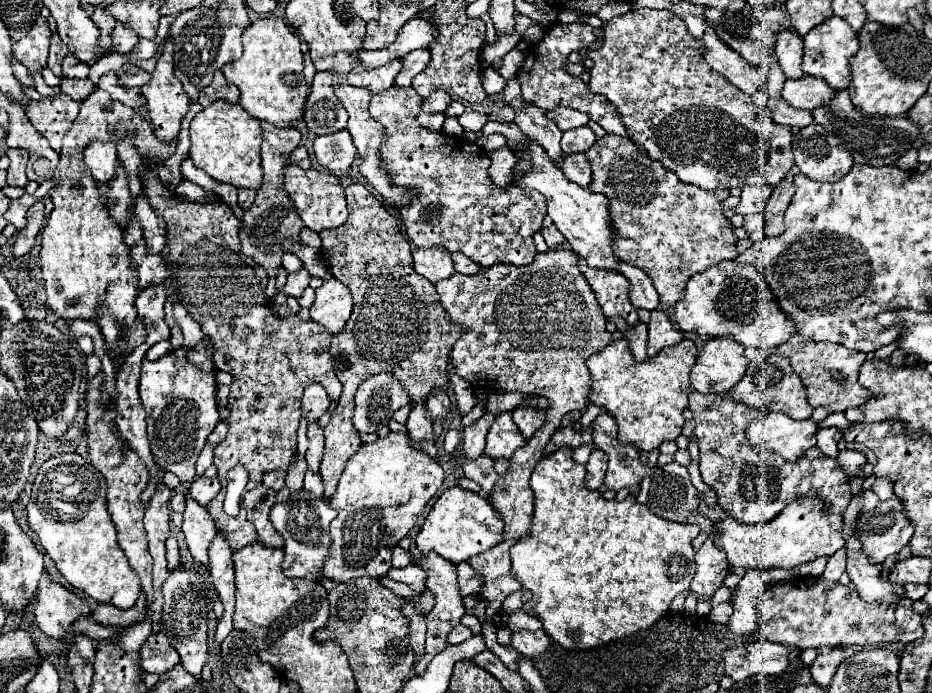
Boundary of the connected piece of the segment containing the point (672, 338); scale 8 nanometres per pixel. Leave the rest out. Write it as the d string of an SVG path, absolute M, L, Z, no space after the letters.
M661 309L651 311L651 323L649 323L649 343L647 353L649 357L655 357L661 349L679 345L683 341L683 333L673 327L667 313Z

